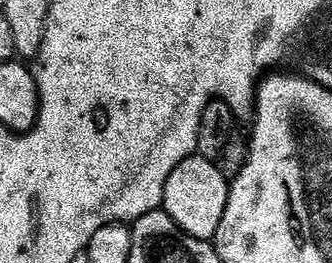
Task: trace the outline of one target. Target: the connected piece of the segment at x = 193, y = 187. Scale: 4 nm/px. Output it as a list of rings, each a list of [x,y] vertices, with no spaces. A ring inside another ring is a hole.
[[[197,153],[190,155],[176,169],[172,169],[172,177],[164,185],[162,207],[188,233],[197,239],[213,240],[216,229],[220,229],[220,221],[224,221],[224,209],[228,205],[231,180],[226,178],[221,166],[213,159],[205,159]]]

